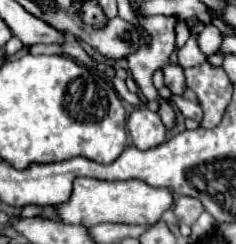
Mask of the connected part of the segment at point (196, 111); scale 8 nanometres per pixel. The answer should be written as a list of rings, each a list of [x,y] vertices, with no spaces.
[[[172,96],[168,99],[186,118],[194,118],[199,123],[203,119],[203,111],[199,104],[194,103],[184,97]]]

